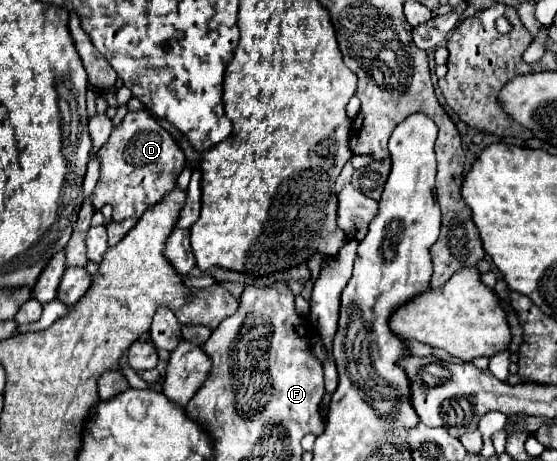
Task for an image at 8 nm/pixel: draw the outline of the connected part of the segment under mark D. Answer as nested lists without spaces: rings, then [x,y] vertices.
[[[147,110],[127,112],[121,126],[113,128],[109,140],[99,148],[99,160],[101,176],[93,192],[93,204],[95,210],[99,210],[103,204],[111,204],[115,222],[141,218],[149,206],[159,202],[175,188],[177,176],[187,166],[183,150]]]

